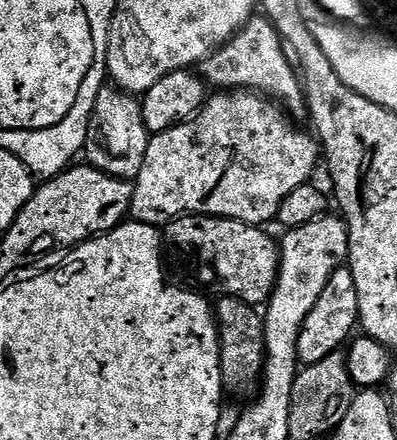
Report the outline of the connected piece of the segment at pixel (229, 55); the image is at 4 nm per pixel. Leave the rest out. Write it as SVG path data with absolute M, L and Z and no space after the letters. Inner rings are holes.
M266 17L251 18L228 43L213 52L201 65L201 78L215 89L242 89L262 93L282 105L288 116L307 115L307 100L303 98L303 84L298 70L293 66L288 48L277 29Z

